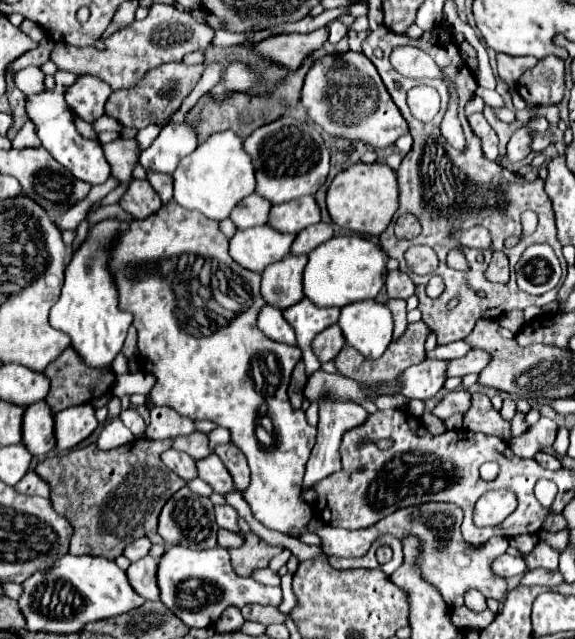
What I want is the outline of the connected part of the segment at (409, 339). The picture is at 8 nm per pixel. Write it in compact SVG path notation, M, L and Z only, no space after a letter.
M418 321L418 323L410 323L406 333L398 339L398 341L392 341L386 349L386 353L380 357L380 359L364 359L354 347L344 347L338 355L336 355L336 367L338 367L338 373L346 375L346 377L352 377L356 381L362 381L366 385L388 385L394 377L398 377L398 373L402 373L402 369L422 361L422 353L424 353L424 341L426 341L426 335L428 335L428 327L424 321Z

